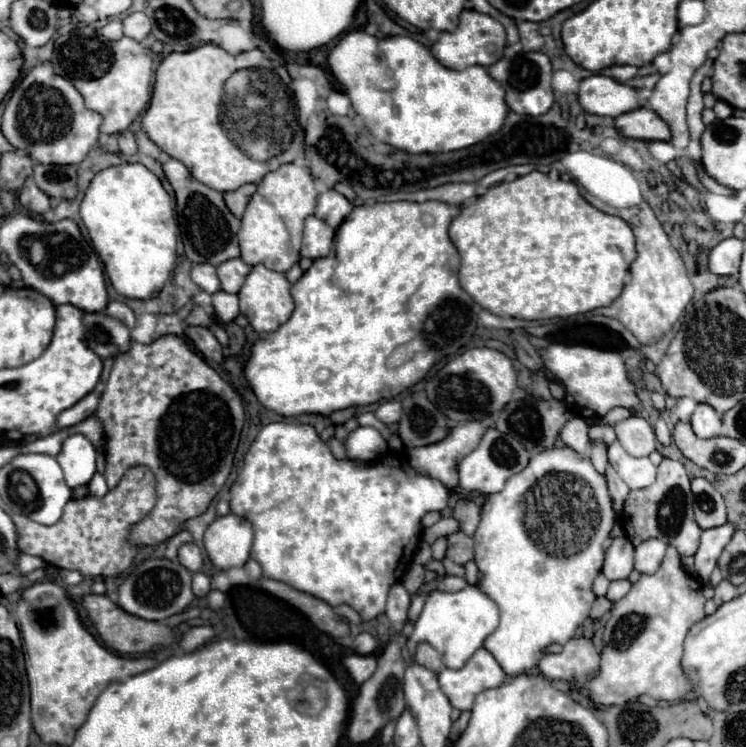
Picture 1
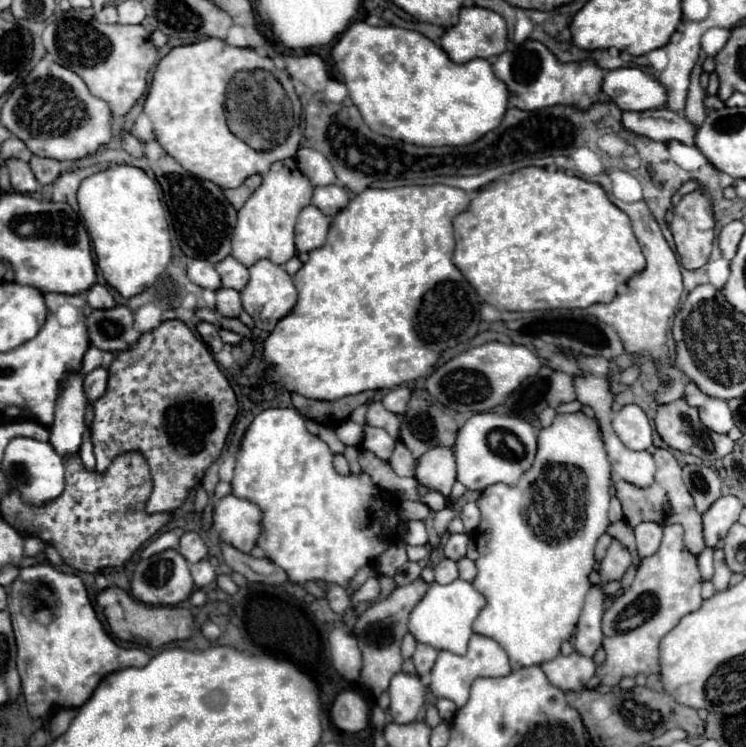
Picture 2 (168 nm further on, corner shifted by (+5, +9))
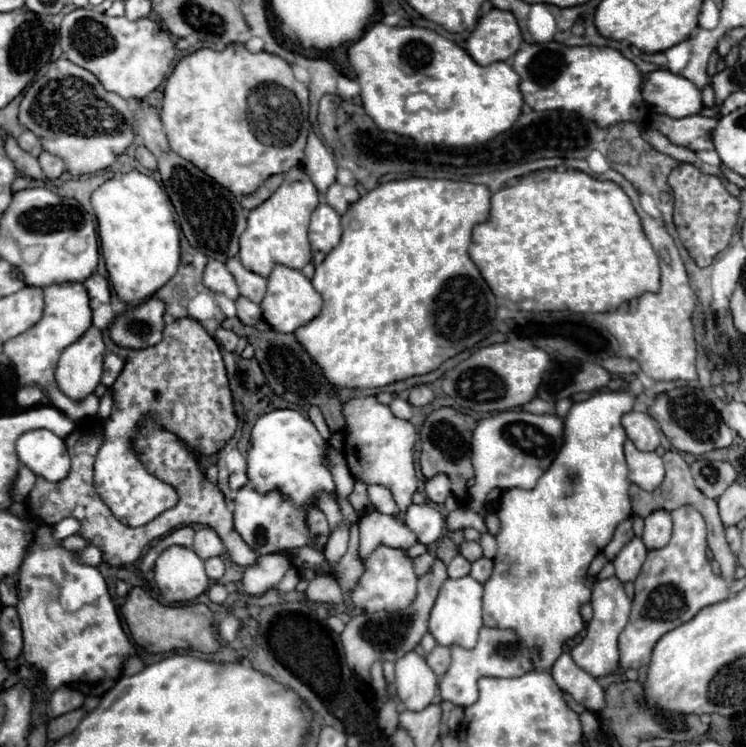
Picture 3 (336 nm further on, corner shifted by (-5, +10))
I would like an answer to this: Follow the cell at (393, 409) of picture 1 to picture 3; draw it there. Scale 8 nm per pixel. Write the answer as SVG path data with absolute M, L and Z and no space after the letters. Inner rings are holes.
M416 385L416 387L410 389L410 395L408 395L408 403L414 405L414 407L424 407L432 399L434 399L434 393L428 385Z

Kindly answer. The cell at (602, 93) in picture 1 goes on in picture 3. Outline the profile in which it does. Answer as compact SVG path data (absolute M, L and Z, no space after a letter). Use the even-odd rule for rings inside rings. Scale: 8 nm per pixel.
M658 69L644 75L642 97L656 113L670 117L688 117L700 113L702 95L682 75L674 75L666 69Z

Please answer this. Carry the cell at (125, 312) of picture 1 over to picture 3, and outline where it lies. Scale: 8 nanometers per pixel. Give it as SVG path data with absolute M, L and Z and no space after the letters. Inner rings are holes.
M94 273L90 279L84 281L84 287L88 289L92 309L96 309L102 303L110 303L110 285L102 275Z

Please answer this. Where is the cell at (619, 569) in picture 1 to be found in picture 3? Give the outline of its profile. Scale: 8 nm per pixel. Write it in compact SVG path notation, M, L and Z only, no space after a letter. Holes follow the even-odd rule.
M634 537L630 543L626 543L622 547L622 551L614 557L614 569L616 569L616 577L626 583L626 581L634 581L640 573L640 567L646 559L646 545L642 543L640 537Z

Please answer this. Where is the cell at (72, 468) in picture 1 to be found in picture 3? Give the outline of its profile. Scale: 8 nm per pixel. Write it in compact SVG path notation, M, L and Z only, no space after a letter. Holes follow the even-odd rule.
M90 327L82 339L66 347L56 367L56 383L62 393L74 401L92 395L100 383L104 355L102 333L96 327Z

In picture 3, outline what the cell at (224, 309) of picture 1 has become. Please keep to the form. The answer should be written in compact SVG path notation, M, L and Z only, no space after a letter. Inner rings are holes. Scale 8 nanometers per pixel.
M246 297L236 299L236 311L238 311L238 319L244 325L256 325L262 319L262 311L258 309L258 303L254 303Z

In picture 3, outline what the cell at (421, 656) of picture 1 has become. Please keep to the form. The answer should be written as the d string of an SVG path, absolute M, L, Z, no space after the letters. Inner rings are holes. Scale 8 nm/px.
M436 645L428 655L426 655L426 663L428 667L438 675L442 677L450 665L450 649L448 647L442 647L442 645Z

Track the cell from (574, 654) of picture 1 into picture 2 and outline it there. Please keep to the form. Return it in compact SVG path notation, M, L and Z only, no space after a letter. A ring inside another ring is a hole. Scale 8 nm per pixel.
M572 652L568 658L558 656L550 662L544 662L540 666L552 682L552 686L564 690L564 692L580 692L586 688L586 682L594 676L596 664L590 658L582 658L576 652Z

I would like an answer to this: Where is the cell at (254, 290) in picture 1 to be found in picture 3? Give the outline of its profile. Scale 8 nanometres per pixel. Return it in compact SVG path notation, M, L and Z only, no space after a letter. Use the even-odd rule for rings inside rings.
M276 265L268 277L268 289L264 299L260 301L262 317L266 323L278 331L278 333L292 333L296 327L306 325L310 319L314 319L320 313L322 297L314 291L310 279L306 279L300 271L290 269L286 265Z

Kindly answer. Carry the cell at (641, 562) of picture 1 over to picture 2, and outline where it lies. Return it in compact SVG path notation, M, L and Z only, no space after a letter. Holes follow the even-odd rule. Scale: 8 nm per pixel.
M640 522L640 526L634 528L634 534L636 534L636 550L640 558L652 556L662 542L662 526L656 522Z

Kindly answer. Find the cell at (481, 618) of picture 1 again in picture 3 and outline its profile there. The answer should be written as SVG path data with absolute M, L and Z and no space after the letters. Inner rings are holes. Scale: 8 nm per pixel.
M470 575L444 581L444 585L438 593L438 599L432 607L430 623L428 623L428 631L432 633L436 643L440 643L444 647L460 645L464 649L474 649L478 631L482 627L482 595L484 595L482 583L478 583Z

